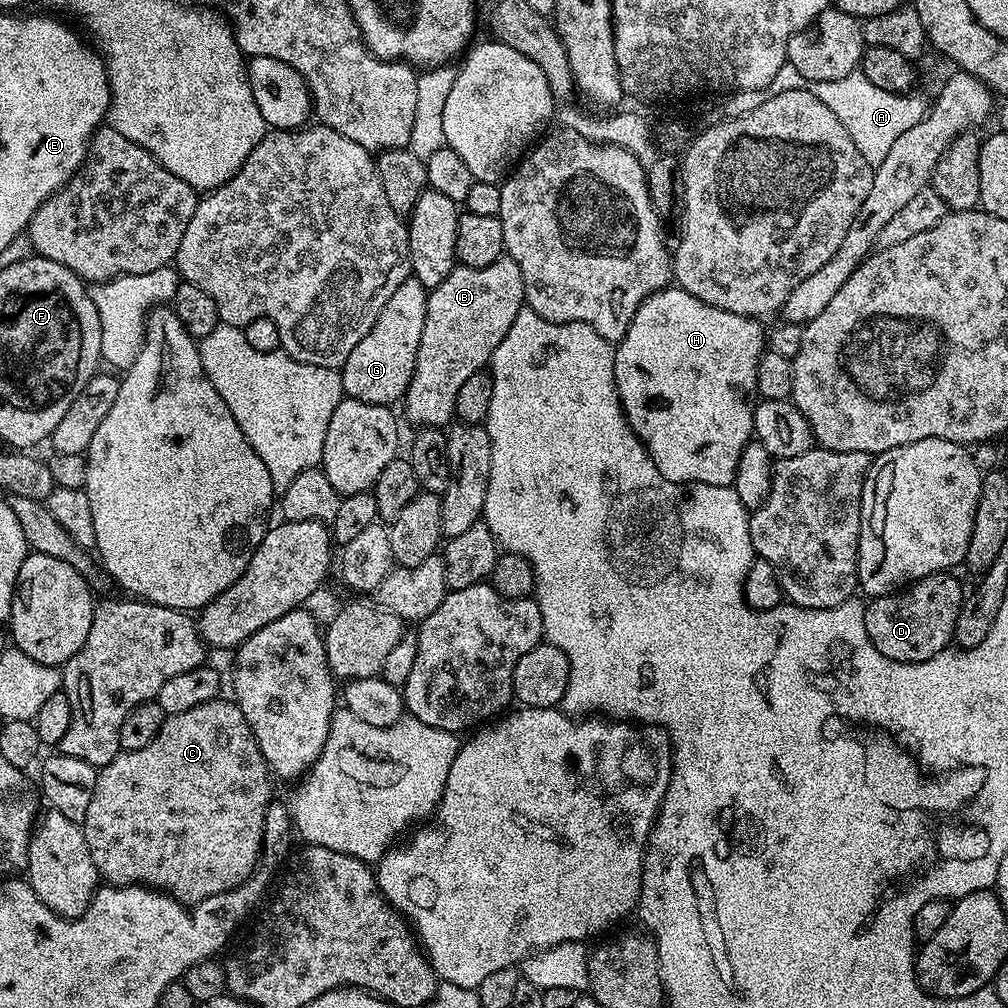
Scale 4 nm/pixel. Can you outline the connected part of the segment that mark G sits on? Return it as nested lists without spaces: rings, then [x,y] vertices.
[[[409,278],[394,290],[390,302],[382,306],[382,314],[374,322],[370,334],[350,350],[344,367],[339,369],[344,383],[345,397],[361,400],[367,404],[389,406],[403,401],[404,392],[410,386],[414,374],[414,362],[418,358],[418,342],[422,342],[422,326],[426,322],[426,306],[429,289],[414,278]]]

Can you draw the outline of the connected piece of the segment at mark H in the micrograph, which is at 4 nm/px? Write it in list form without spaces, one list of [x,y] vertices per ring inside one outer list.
[[[678,286],[663,288],[661,292],[652,292],[638,306],[630,326],[624,337],[615,345],[614,378],[618,390],[618,398],[624,407],[624,417],[632,427],[632,433],[640,439],[640,443],[648,452],[648,457],[658,466],[658,470],[670,482],[675,484],[709,484],[710,486],[731,486],[738,470],[738,458],[742,458],[742,450],[749,440],[753,439],[752,410],[753,405],[748,404],[744,397],[744,388],[755,389],[756,371],[760,357],[766,351],[766,328],[763,328],[759,319],[742,314],[730,314],[726,310],[718,310],[682,290]]]

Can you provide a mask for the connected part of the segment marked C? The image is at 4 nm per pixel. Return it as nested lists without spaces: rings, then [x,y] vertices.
[[[217,698],[194,706],[194,710],[182,710],[182,714],[165,715],[162,728],[152,742],[142,746],[142,750],[121,750],[106,767],[99,769],[94,782],[94,794],[90,794],[90,806],[86,806],[86,818],[82,825],[90,858],[94,858],[97,877],[105,885],[117,888],[143,886],[167,892],[181,904],[194,905],[214,894],[229,892],[246,882],[260,863],[264,844],[264,819],[272,796],[272,784],[268,781],[270,769],[256,745],[254,734],[242,714],[240,705],[231,699]]]

